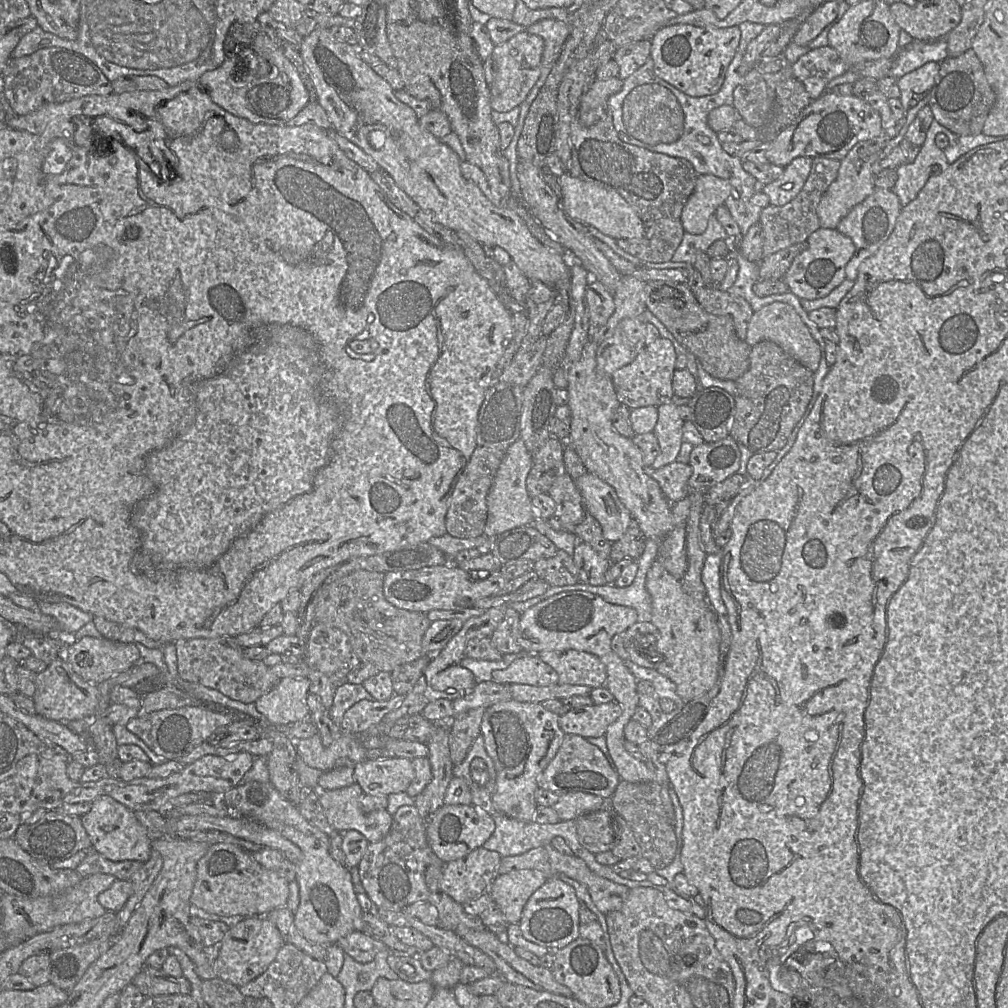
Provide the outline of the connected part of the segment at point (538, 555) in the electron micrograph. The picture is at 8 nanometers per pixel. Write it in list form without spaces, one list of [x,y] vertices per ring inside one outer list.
[[[518,526],[495,536],[491,554],[501,566],[521,560],[533,562],[556,555],[554,543],[538,530],[528,526]]]

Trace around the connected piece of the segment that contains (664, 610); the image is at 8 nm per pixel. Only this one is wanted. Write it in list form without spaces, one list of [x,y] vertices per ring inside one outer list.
[[[656,558],[656,560],[652,563],[647,576],[646,576],[646,589],[651,597],[651,606],[652,606],[652,619],[651,623],[655,625],[658,629],[658,638],[655,643],[655,649],[661,654],[661,662],[656,663],[656,671],[660,674],[666,676],[671,681],[673,681],[676,685],[677,694],[684,702],[689,702],[698,697],[709,692],[714,685],[717,683],[719,679],[719,655],[720,655],[720,630],[717,623],[717,613],[710,607],[709,603],[706,599],[695,599],[691,595],[689,595],[684,589],[682,585],[682,581],[674,578],[663,566],[663,564]]]

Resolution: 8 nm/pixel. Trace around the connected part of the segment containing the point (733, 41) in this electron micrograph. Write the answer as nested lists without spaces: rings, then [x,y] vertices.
[[[689,24],[665,26],[651,39],[650,57],[654,62],[654,73],[686,95],[702,97],[716,94],[724,83],[740,38],[738,26],[728,28],[698,27]]]

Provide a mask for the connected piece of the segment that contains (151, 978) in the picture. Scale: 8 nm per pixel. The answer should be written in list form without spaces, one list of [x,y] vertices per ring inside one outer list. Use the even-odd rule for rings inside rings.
[[[144,966],[132,982],[145,997],[182,994],[189,995],[191,984],[184,977],[175,978],[165,974],[162,969],[156,970]]]

